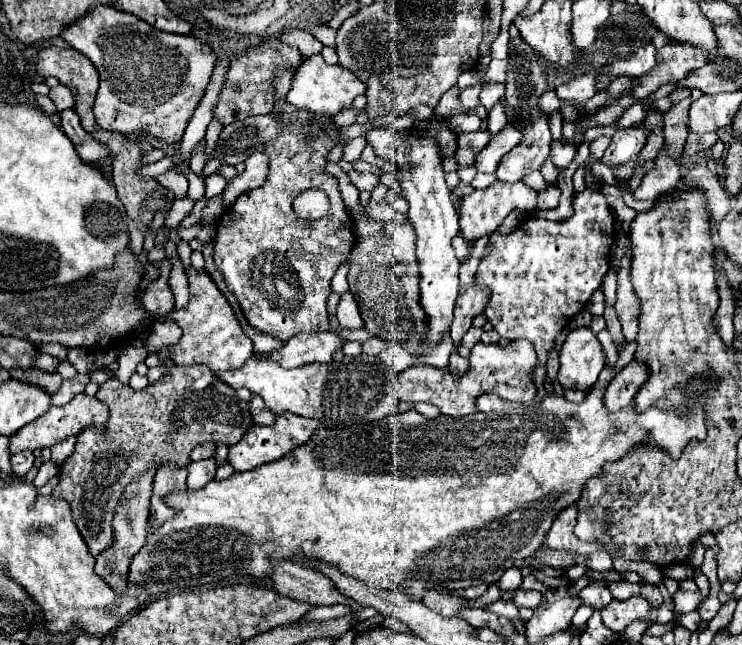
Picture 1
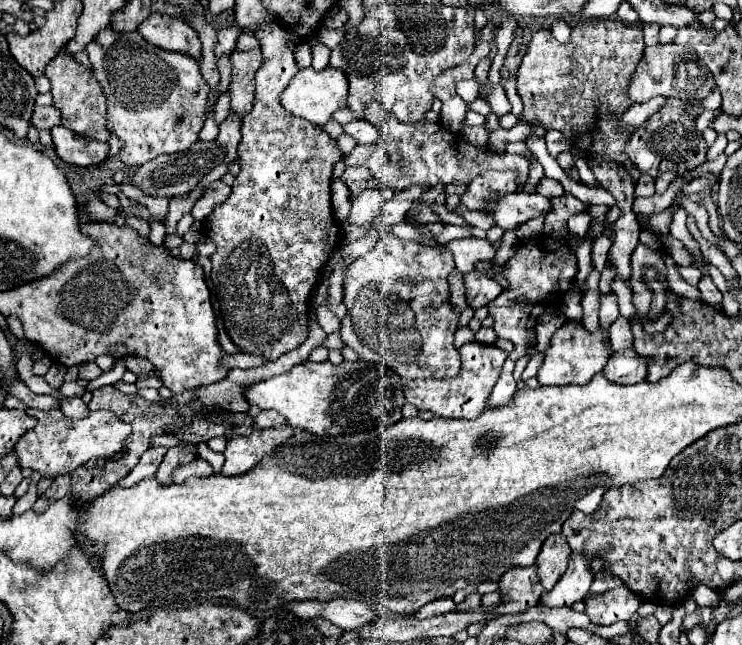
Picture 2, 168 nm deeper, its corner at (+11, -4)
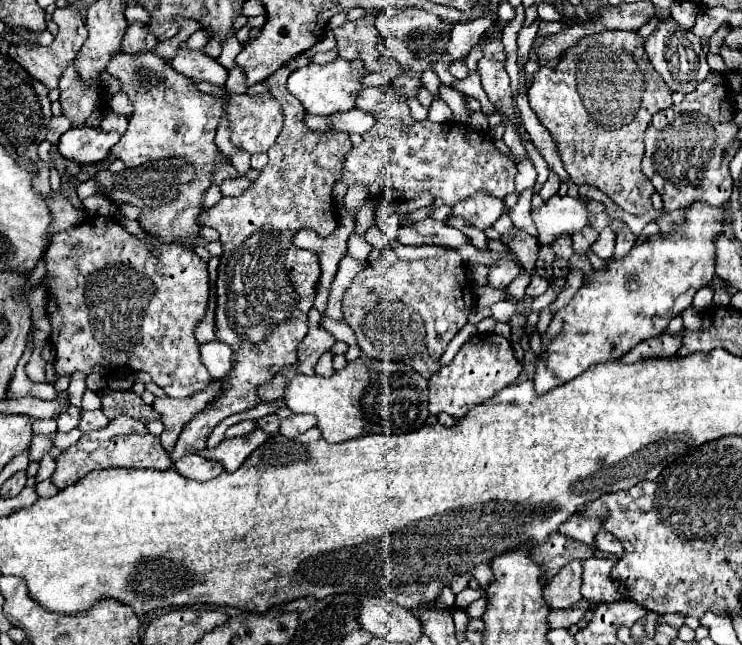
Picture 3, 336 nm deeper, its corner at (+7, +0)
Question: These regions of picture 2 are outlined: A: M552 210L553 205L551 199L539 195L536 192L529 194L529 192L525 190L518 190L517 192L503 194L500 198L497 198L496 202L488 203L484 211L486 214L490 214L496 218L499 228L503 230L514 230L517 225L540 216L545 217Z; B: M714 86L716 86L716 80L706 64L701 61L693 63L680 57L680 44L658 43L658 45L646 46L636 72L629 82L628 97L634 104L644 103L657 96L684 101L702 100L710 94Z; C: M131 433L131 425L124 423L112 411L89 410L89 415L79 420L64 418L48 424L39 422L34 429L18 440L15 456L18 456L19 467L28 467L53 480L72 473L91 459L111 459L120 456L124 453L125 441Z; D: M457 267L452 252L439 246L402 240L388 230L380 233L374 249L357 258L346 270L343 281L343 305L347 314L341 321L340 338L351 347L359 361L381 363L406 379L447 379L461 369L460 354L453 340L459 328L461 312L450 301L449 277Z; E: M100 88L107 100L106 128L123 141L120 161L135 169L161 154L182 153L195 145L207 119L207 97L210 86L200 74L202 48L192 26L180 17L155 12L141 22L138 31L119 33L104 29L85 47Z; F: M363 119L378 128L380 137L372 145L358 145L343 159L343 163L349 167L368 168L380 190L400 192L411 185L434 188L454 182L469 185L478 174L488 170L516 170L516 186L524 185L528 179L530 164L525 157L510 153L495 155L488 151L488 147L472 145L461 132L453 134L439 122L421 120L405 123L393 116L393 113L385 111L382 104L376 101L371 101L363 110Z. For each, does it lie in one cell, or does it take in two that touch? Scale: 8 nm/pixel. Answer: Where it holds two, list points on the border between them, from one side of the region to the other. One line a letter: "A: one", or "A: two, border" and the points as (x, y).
A: one
B: one
C: one
D: one
E: two, border (138, 30), (150, 43), (165, 50), (187, 54), (198, 62)
F: one

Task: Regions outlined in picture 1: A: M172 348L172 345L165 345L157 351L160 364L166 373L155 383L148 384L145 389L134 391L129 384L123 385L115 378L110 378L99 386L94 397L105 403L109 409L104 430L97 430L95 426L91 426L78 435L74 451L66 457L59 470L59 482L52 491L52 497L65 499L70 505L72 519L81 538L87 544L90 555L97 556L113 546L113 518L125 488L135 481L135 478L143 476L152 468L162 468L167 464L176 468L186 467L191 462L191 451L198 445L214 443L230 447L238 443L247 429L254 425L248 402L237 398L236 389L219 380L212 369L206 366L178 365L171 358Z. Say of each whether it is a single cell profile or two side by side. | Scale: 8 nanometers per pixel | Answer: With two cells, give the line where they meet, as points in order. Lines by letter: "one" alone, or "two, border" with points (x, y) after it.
A: one

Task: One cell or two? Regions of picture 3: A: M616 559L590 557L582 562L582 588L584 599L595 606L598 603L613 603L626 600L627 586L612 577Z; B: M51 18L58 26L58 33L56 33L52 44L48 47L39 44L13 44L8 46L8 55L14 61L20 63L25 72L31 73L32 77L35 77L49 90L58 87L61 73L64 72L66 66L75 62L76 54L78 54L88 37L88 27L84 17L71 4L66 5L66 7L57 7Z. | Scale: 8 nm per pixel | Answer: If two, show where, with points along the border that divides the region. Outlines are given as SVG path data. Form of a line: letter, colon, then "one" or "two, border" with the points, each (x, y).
A: one
B: one

